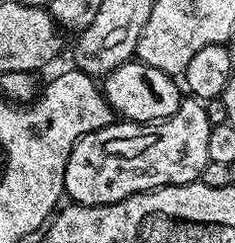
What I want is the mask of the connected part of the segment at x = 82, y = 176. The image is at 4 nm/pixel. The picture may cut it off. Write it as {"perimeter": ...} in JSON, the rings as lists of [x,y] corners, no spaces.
{"perimeter":[[[191,97],[181,98],[178,113],[157,123],[130,123],[113,121],[109,127],[86,133],[77,139],[66,161],[64,195],[72,203],[87,207],[110,205],[143,191],[156,191],[159,187],[177,187],[199,180],[210,157],[210,121],[206,117],[203,102]]]}

